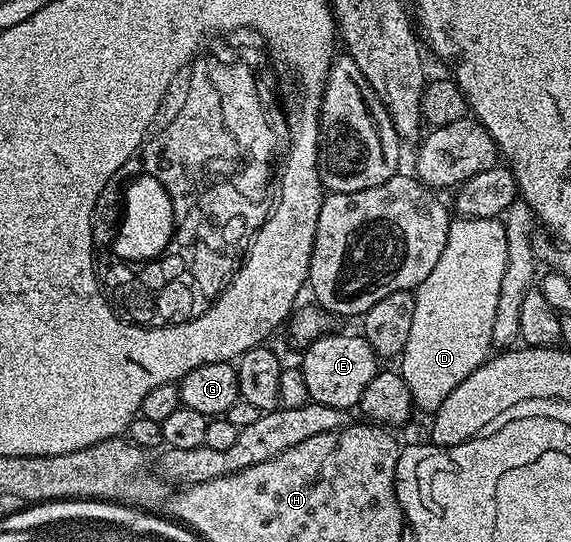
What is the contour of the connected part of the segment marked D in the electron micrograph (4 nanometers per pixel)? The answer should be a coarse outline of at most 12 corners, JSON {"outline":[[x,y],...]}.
{"outline":[[455,217],[400,373],[433,412],[491,357],[508,240]]}

